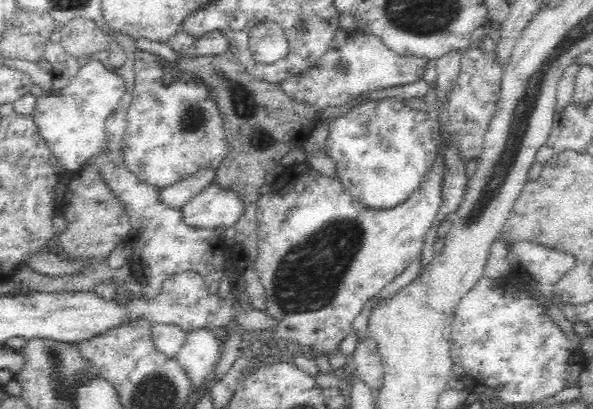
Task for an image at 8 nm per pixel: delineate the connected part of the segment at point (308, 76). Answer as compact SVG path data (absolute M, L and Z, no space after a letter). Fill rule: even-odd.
M339 27L333 35L329 50L310 65L286 76L281 87L289 96L309 103L318 111L328 106L340 106L356 94L421 80L423 74L429 70L429 64L431 59L427 55L395 52L385 45L380 36L372 32Z

